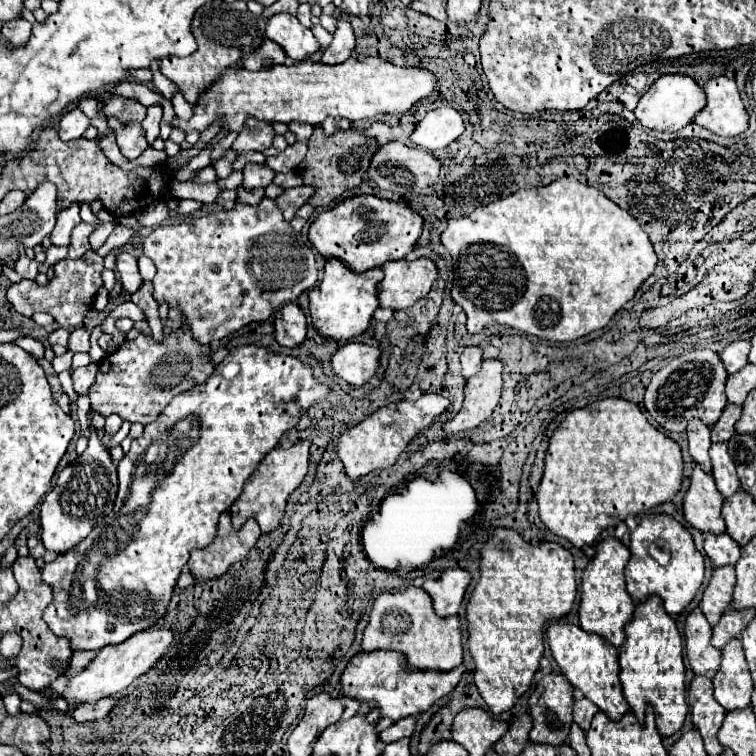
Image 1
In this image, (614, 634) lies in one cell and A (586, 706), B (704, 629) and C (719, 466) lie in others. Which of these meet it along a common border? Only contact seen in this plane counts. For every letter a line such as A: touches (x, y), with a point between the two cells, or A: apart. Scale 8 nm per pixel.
A: apart
B: apart
C: apart

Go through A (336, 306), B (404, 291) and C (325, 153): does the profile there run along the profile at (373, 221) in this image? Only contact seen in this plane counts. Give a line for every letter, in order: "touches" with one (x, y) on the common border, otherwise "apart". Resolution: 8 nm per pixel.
A: touches (349, 268)
B: touches (394, 259)
C: touches (331, 205)

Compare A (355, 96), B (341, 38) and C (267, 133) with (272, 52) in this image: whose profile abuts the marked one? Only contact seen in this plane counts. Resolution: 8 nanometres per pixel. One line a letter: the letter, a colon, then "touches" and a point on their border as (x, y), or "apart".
A: touches (267, 68)
B: apart
C: apart

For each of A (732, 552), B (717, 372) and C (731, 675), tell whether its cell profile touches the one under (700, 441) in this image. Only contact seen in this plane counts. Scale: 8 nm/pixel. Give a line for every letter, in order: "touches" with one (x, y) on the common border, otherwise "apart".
A: apart
B: touches (699, 419)
C: apart

